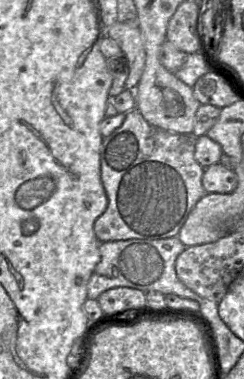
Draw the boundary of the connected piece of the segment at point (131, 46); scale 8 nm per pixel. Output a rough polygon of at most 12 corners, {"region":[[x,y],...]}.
{"region":[[116,21],[106,35],[122,49],[134,91],[146,61],[137,25]]}

